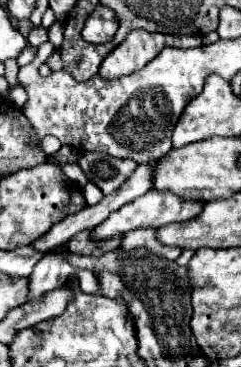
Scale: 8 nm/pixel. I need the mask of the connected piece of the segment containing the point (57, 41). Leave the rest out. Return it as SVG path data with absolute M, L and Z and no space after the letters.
M62 22L54 23L48 30L48 40L54 45L55 49L59 49L64 39L64 27Z

